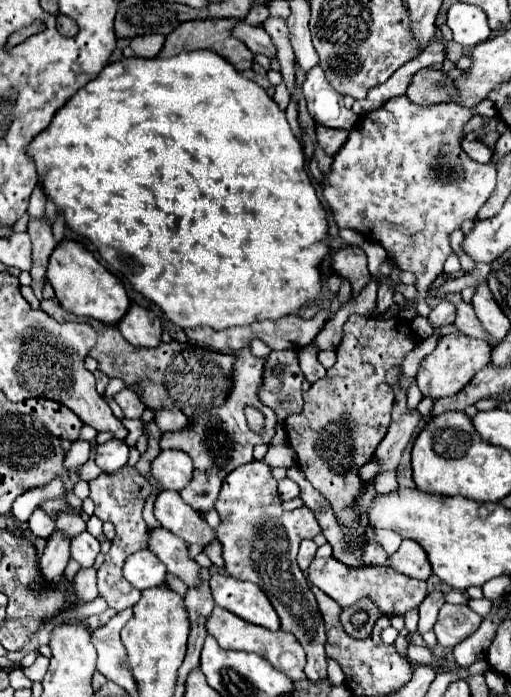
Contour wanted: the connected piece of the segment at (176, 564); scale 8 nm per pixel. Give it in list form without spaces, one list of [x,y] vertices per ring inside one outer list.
[[[156,527],[148,531],[148,549],[168,567],[168,573],[180,577],[188,587],[198,585],[198,569],[196,561],[190,561],[186,555],[186,543],[170,533],[164,527]]]

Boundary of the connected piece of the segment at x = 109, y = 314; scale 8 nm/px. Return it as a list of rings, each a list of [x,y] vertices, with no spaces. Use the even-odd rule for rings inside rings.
[[[62,239],[56,245],[50,255],[46,279],[54,287],[56,299],[64,305],[64,309],[78,315],[94,317],[98,321],[104,321],[106,325],[118,323],[120,315],[124,315],[130,305],[124,285],[104,265],[100,265],[100,261],[84,247],[84,243],[74,239]]]

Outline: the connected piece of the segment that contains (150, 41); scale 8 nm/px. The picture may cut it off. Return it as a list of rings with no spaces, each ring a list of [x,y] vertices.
[[[148,35],[148,37],[134,37],[130,41],[132,51],[138,57],[156,57],[164,45],[164,35]]]

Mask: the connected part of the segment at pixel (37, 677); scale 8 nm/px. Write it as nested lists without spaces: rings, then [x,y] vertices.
[[[40,655],[40,657],[34,661],[32,667],[26,667],[26,669],[24,669],[24,675],[26,675],[30,681],[42,681],[46,669],[48,669],[48,659]]]

